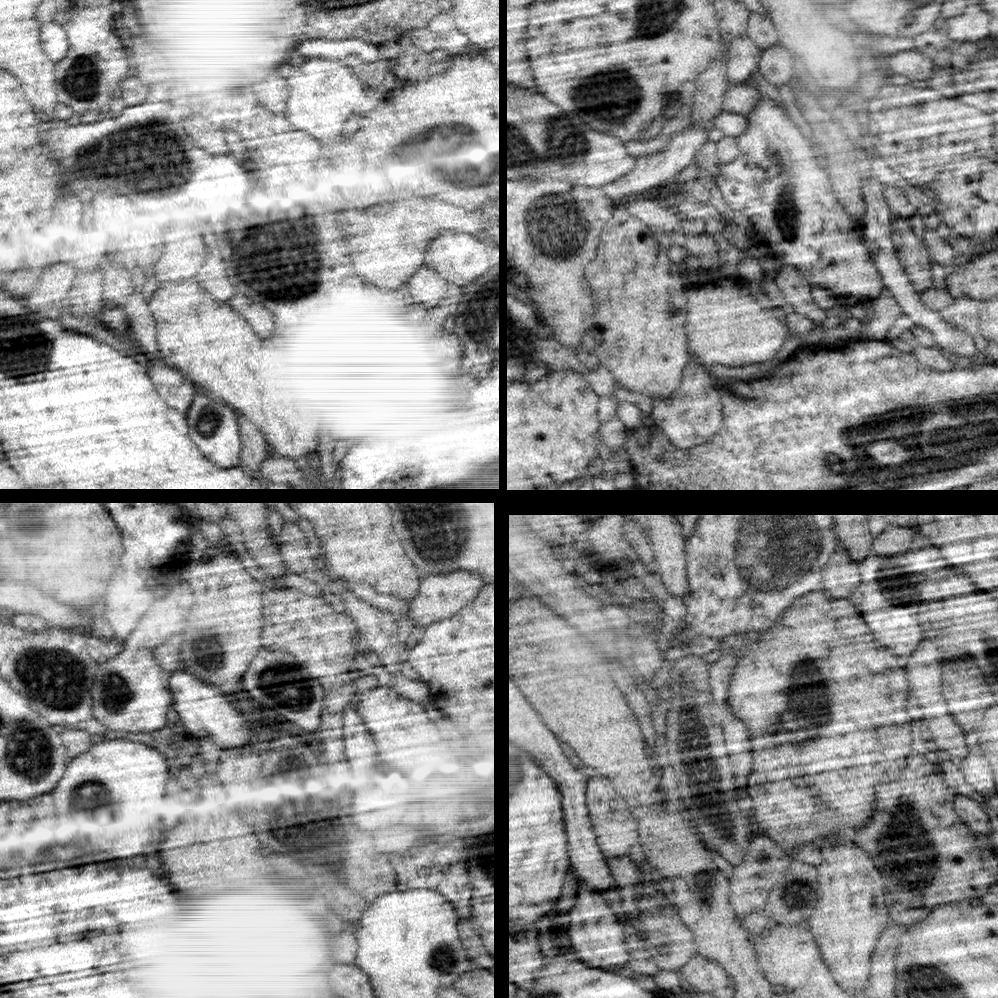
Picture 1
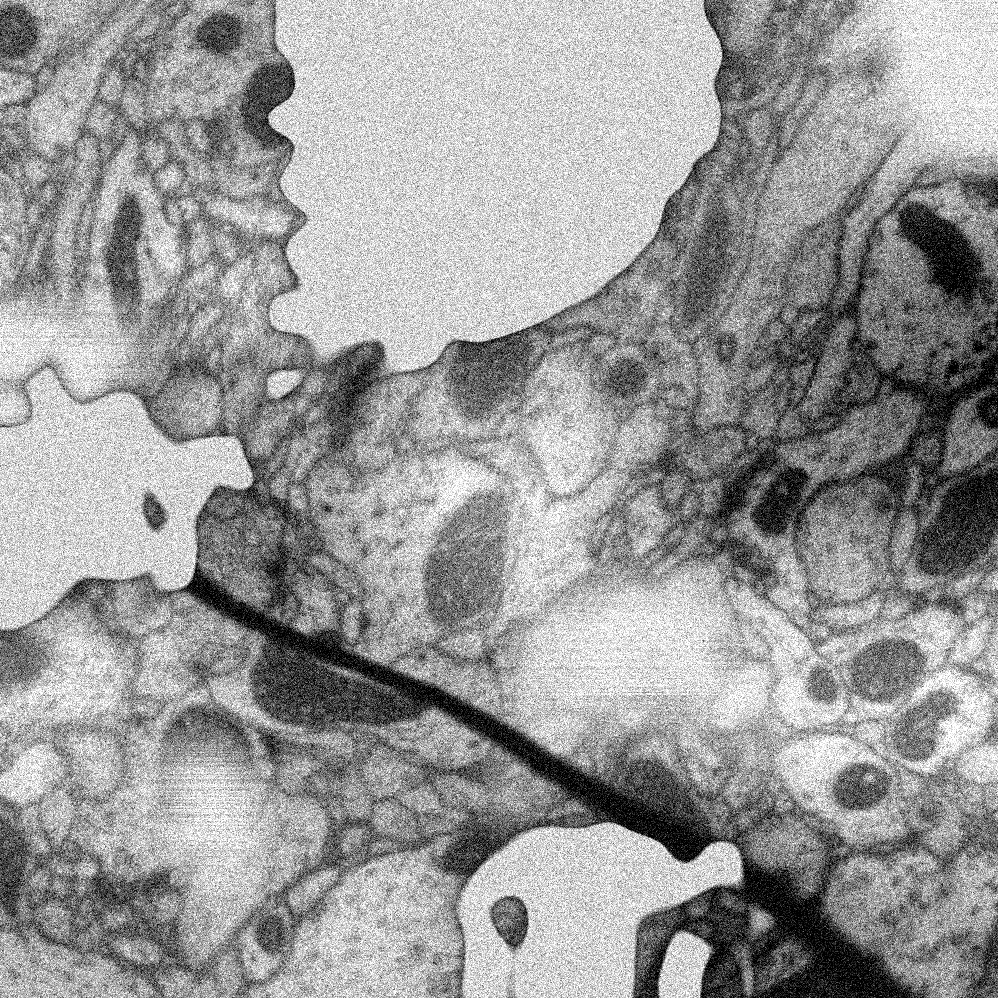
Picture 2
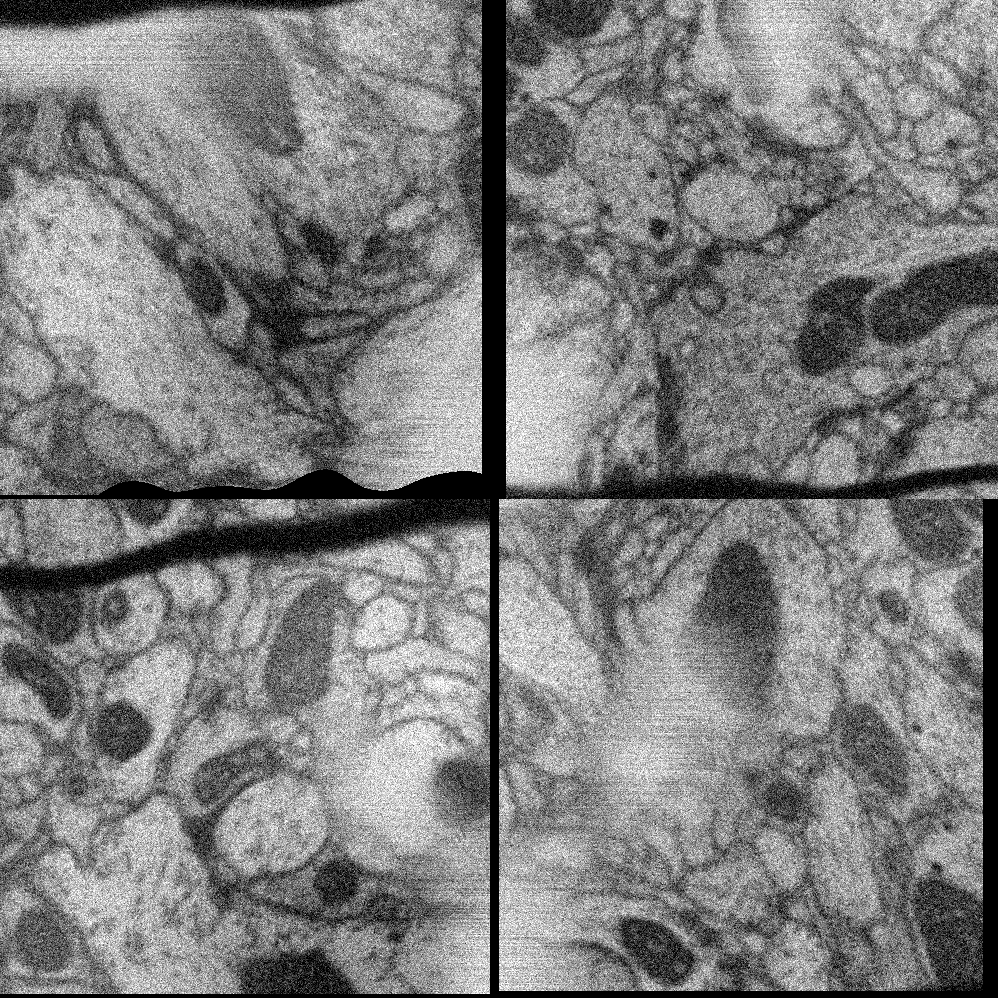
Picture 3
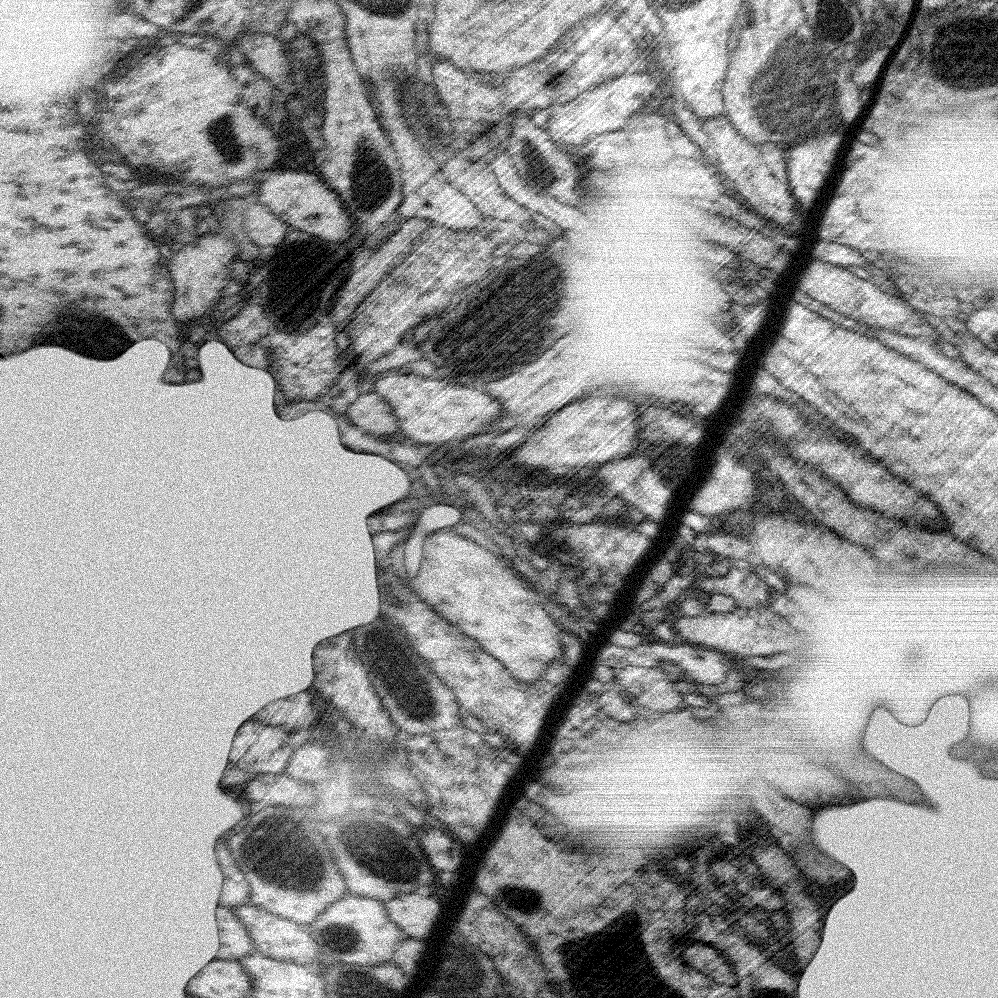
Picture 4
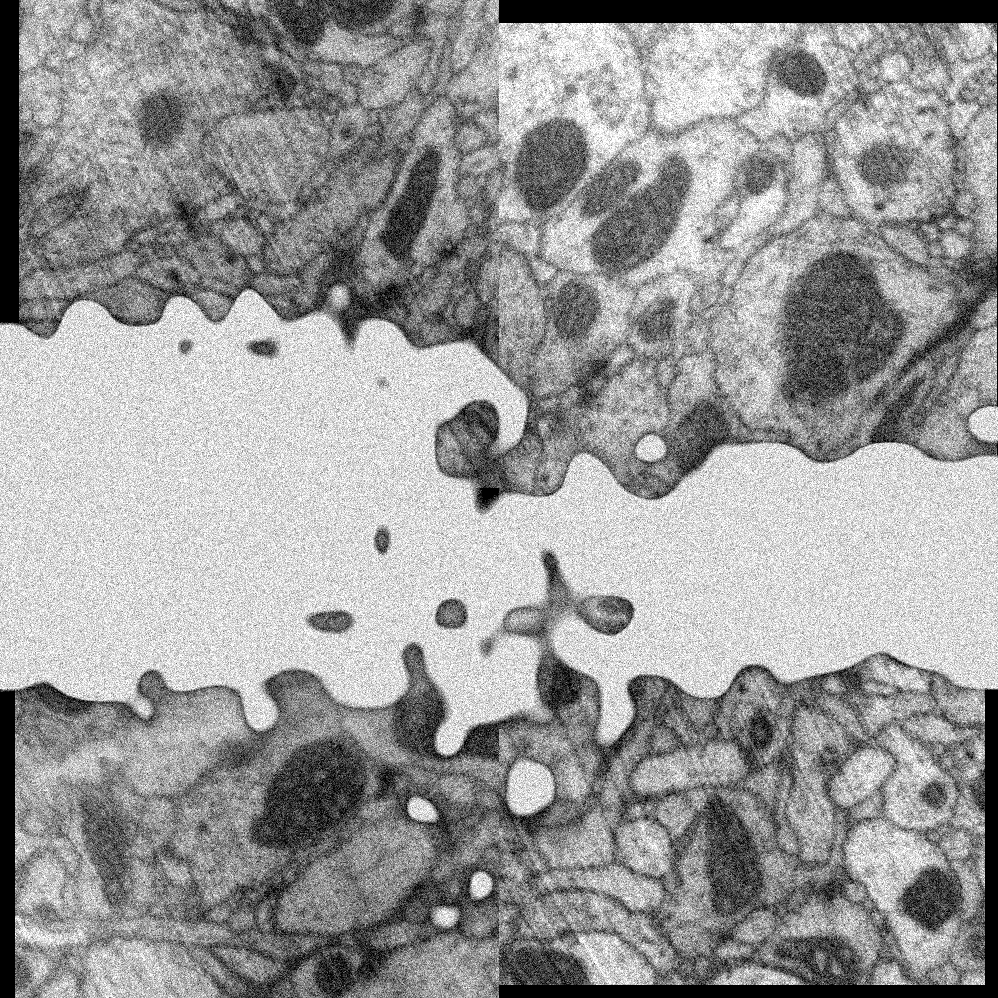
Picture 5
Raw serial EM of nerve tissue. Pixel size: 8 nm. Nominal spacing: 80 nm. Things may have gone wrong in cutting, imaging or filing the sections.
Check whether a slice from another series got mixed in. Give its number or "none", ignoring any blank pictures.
4

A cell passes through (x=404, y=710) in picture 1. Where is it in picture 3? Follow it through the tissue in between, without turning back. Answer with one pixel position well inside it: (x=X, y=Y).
(x=382, y=553)

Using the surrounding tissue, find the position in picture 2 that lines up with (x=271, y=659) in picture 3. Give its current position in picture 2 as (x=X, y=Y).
(x=693, y=819)

